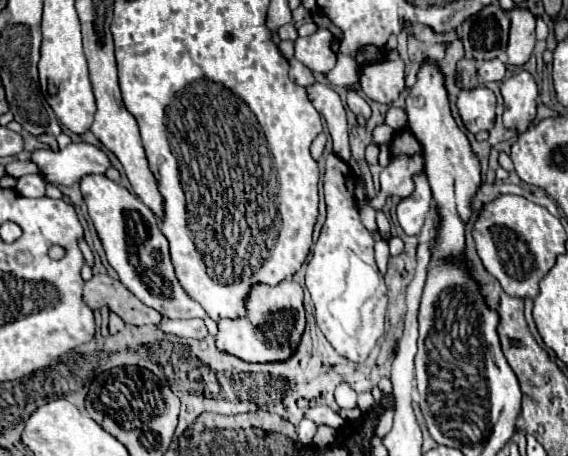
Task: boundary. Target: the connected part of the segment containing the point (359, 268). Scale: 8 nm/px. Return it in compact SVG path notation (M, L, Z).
M335 153L327 157L323 187L327 203L327 219L315 243L313 257L307 263L305 285L315 303L317 325L333 345L333 349L353 363L363 363L377 339L385 333L387 287L375 265L373 235L363 227L355 207L357 177L349 163Z

